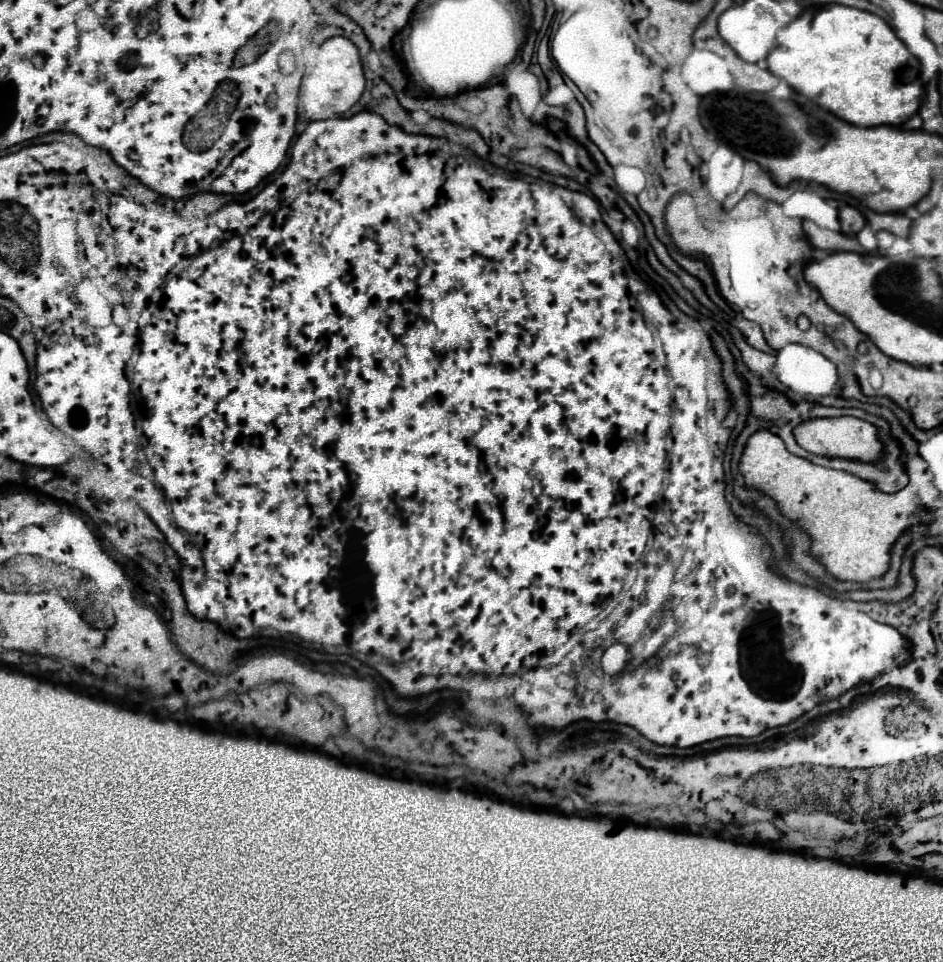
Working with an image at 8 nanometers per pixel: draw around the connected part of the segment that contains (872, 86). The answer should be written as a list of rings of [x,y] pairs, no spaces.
[[[827,4],[817,10],[803,10],[801,16],[779,30],[775,44],[777,46],[767,56],[767,70],[779,80],[787,82],[795,92],[833,112],[837,118],[843,118],[855,126],[901,126],[919,110],[923,94],[919,76],[921,64],[895,36],[891,26],[871,12],[843,4]]]

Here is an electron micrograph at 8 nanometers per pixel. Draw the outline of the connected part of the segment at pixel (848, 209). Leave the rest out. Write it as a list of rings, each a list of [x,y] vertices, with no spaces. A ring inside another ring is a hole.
[[[843,206],[839,210],[839,222],[841,222],[841,232],[849,236],[855,236],[865,226],[865,218],[853,206]]]

